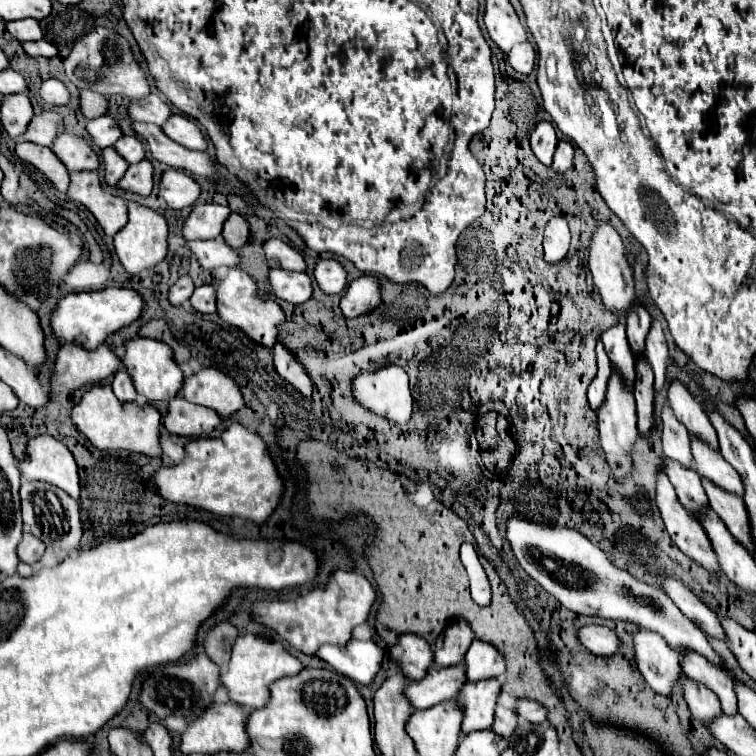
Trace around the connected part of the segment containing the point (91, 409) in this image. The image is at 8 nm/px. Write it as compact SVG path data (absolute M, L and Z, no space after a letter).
M93 386L89 392L83 394L81 402L73 408L71 414L75 426L89 438L89 442L99 450L131 450L141 452L151 458L161 456L161 414L159 410L145 402L119 402L113 394L111 386Z

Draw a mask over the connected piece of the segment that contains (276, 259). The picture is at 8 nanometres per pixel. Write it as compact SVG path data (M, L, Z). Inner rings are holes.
M271 238L265 242L265 256L271 264L271 268L291 270L291 272L305 272L307 264L299 250L291 248L287 242L279 238Z

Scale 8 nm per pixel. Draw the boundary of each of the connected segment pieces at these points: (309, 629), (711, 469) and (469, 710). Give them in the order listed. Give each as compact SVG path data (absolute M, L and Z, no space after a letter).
M337 570L331 576L327 588L315 588L309 594L289 602L255 602L251 612L257 622L275 630L293 648L305 654L315 654L323 644L347 644L351 640L353 628L367 622L375 600L377 588L363 574Z
M691 438L693 442L693 458L695 458L695 470L707 478L709 482L713 482L715 486L719 486L721 490L735 494L735 496L743 496L745 494L745 486L743 486L743 478L739 476L739 472L735 472L735 468L731 464L727 464L723 460L723 456L713 450L711 446L707 446L703 440L699 438Z
M497 678L479 680L479 682L467 682L461 692L459 700L465 706L465 718L461 724L463 734L473 730L491 728L495 718L495 700L501 692L501 682Z

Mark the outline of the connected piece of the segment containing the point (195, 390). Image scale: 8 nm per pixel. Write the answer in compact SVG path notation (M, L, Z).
M205 368L185 378L181 392L185 400L217 410L219 416L223 416L223 420L245 406L245 400L237 382L225 372L221 372L219 368Z

